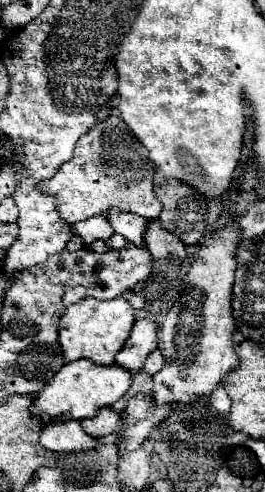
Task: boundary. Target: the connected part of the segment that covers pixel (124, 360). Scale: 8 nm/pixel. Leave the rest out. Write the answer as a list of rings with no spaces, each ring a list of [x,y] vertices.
[[[148,314],[142,320],[136,320],[134,330],[120,354],[116,354],[116,364],[128,370],[142,370],[148,352],[158,348],[158,322],[156,316]]]

